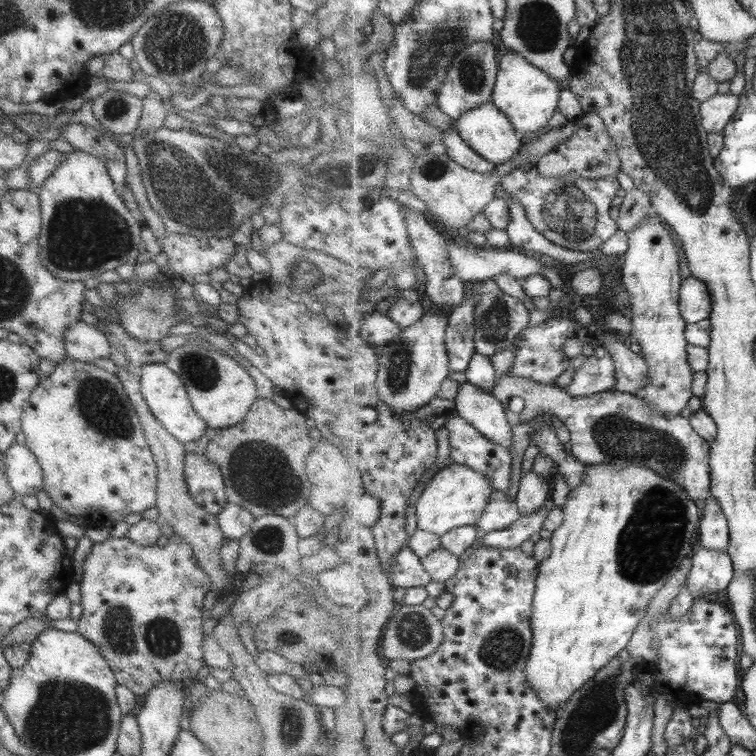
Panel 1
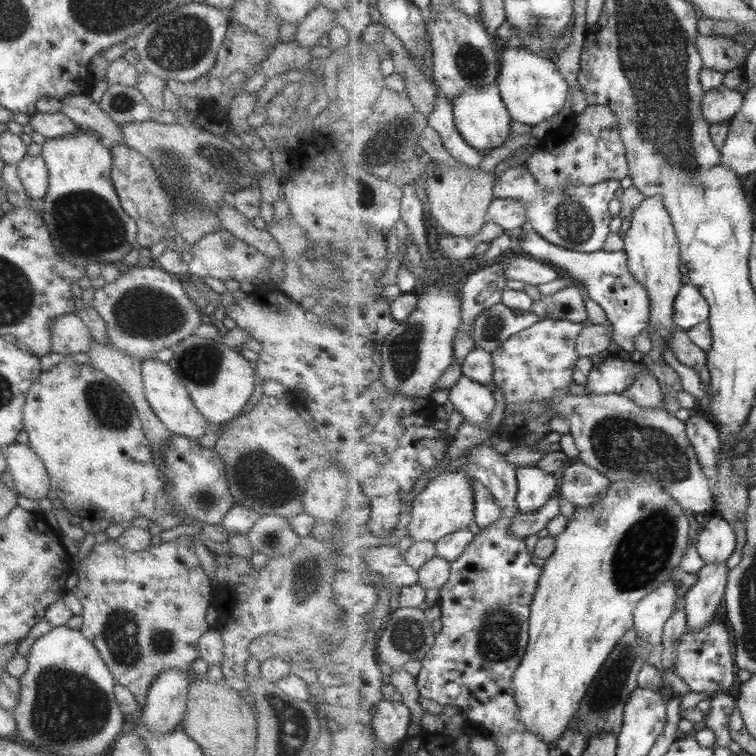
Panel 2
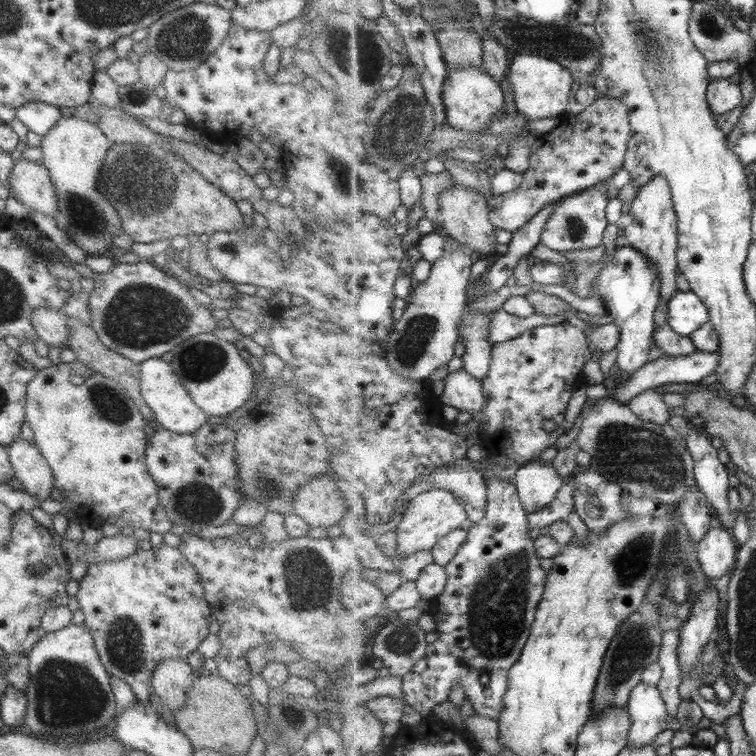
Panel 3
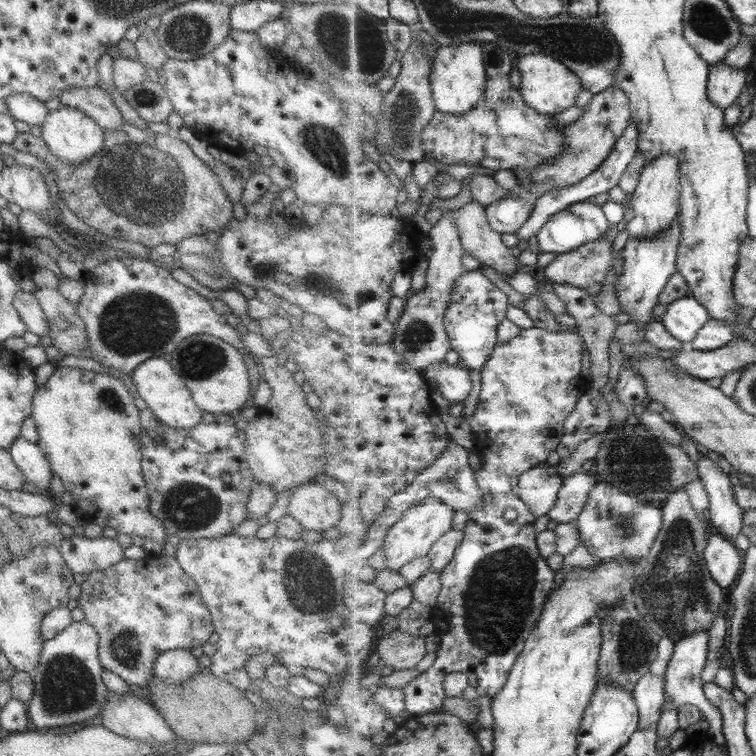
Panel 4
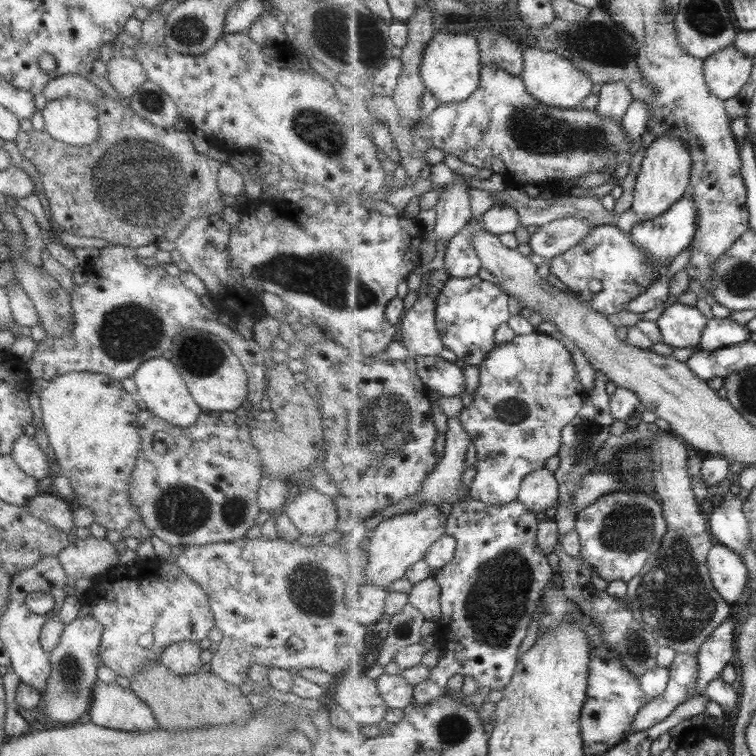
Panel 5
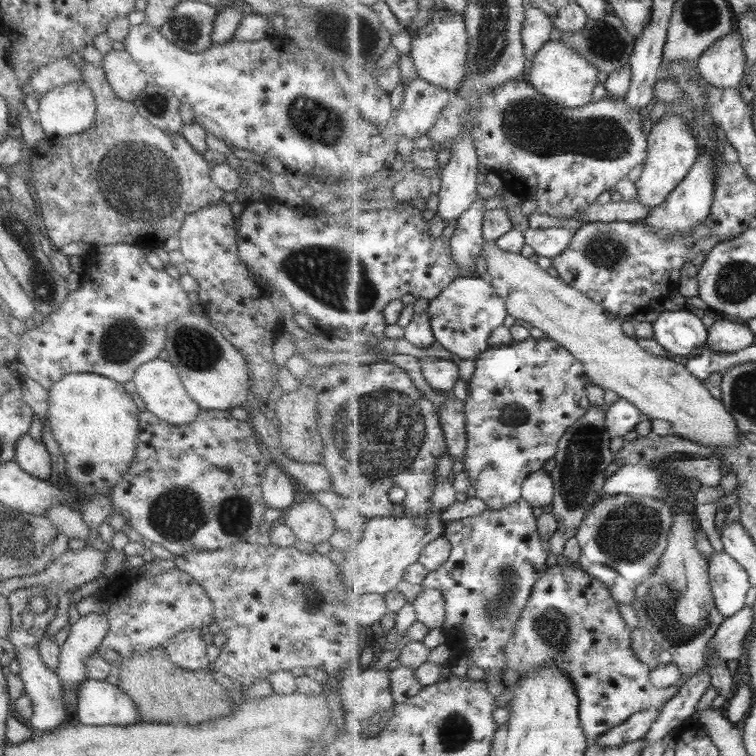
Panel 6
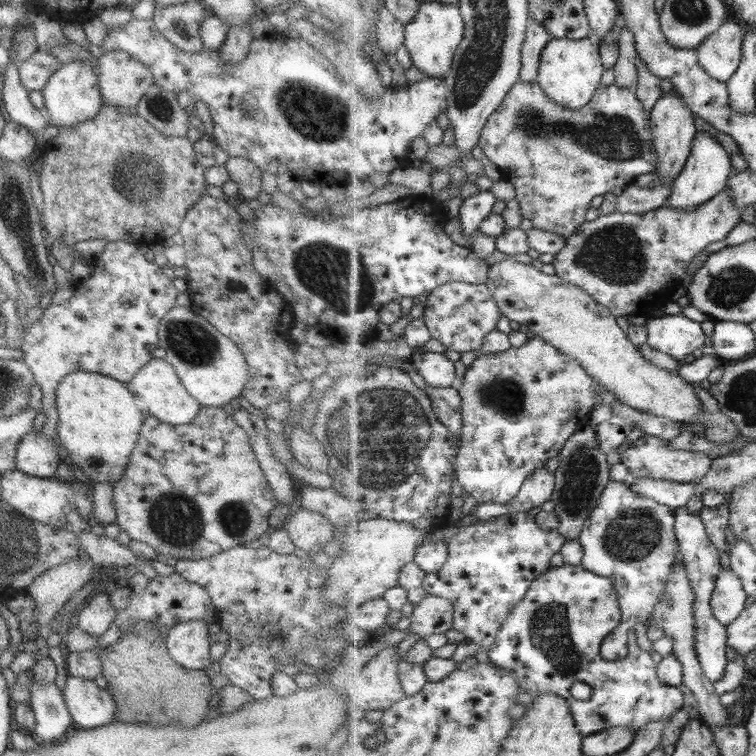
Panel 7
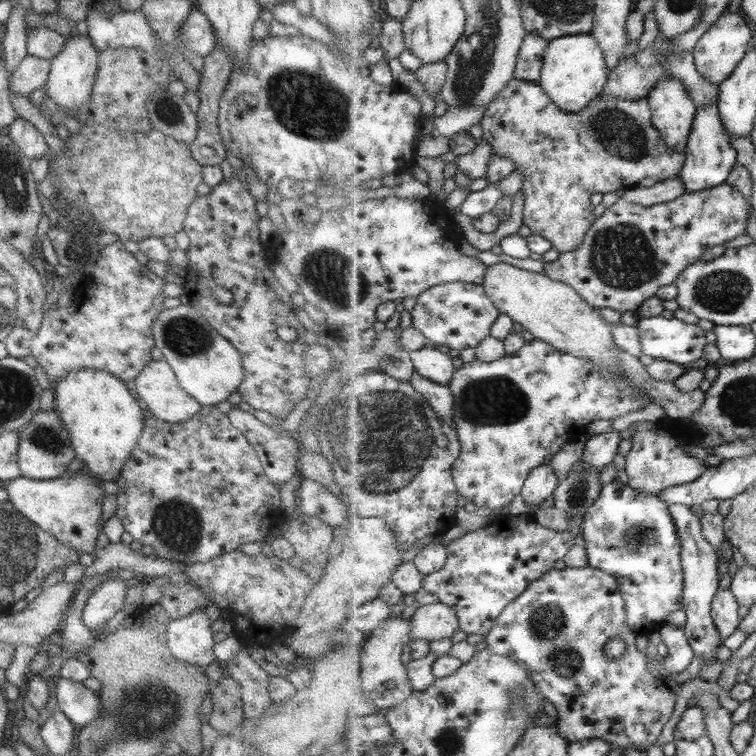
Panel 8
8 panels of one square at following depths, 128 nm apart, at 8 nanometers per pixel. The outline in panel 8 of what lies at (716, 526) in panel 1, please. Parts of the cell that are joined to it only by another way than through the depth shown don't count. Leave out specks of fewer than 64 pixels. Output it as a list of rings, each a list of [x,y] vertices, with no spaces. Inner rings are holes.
[[[730,588],[717,591],[712,602],[712,615],[721,639],[727,640],[739,630],[741,614],[739,614],[739,601]]]

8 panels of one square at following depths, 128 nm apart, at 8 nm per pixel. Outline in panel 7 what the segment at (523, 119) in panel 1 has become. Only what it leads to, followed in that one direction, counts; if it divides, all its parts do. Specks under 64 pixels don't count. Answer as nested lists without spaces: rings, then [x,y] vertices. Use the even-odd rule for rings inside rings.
[[[597,34],[573,40],[571,38],[552,38],[545,48],[537,83],[544,87],[544,91],[553,99],[553,102],[579,111],[596,96],[597,90],[602,86],[605,66],[601,62],[599,54],[599,42]]]

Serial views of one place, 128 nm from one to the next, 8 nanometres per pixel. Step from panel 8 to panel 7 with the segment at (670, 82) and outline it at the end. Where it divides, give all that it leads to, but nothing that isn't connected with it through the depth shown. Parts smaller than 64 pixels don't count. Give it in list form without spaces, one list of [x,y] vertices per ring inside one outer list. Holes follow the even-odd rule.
[[[669,85],[665,86],[660,98],[650,112],[655,147],[661,158],[657,172],[655,172],[661,179],[656,186],[672,184],[677,180],[677,176],[683,172],[685,164],[687,164],[689,156],[691,156],[693,140],[698,134],[694,112],[688,108],[686,102],[681,101],[681,96],[679,94],[677,96],[677,92],[671,92],[667,86]]]

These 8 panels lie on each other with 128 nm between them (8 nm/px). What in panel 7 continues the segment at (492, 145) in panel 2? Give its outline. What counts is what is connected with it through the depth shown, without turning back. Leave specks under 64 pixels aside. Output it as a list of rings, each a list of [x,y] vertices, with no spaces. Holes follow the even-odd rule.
[[[423,1],[419,14],[405,28],[405,44],[415,67],[427,77],[444,79],[452,69],[454,57],[459,46],[464,42],[466,22],[458,4]]]

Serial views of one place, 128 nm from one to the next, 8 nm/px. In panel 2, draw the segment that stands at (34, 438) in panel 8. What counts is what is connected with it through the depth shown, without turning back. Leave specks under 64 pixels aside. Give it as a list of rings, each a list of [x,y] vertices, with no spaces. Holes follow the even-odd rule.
[[[16,442],[2,451],[13,478],[15,491],[25,498],[45,498],[50,489],[50,478],[35,452],[27,444]]]

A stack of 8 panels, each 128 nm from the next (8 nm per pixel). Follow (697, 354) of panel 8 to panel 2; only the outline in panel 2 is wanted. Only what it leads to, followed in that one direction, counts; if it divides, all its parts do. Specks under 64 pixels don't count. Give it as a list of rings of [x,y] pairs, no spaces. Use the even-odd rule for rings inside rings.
[[[688,283],[681,287],[676,298],[676,313],[673,316],[679,328],[688,331],[710,320],[710,306],[697,286]]]

